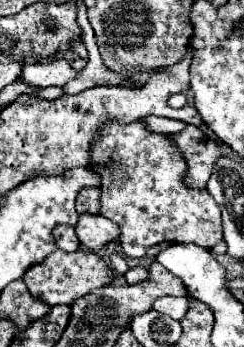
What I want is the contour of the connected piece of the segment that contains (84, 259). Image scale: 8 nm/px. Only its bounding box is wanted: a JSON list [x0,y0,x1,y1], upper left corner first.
[24,251,114,307]

